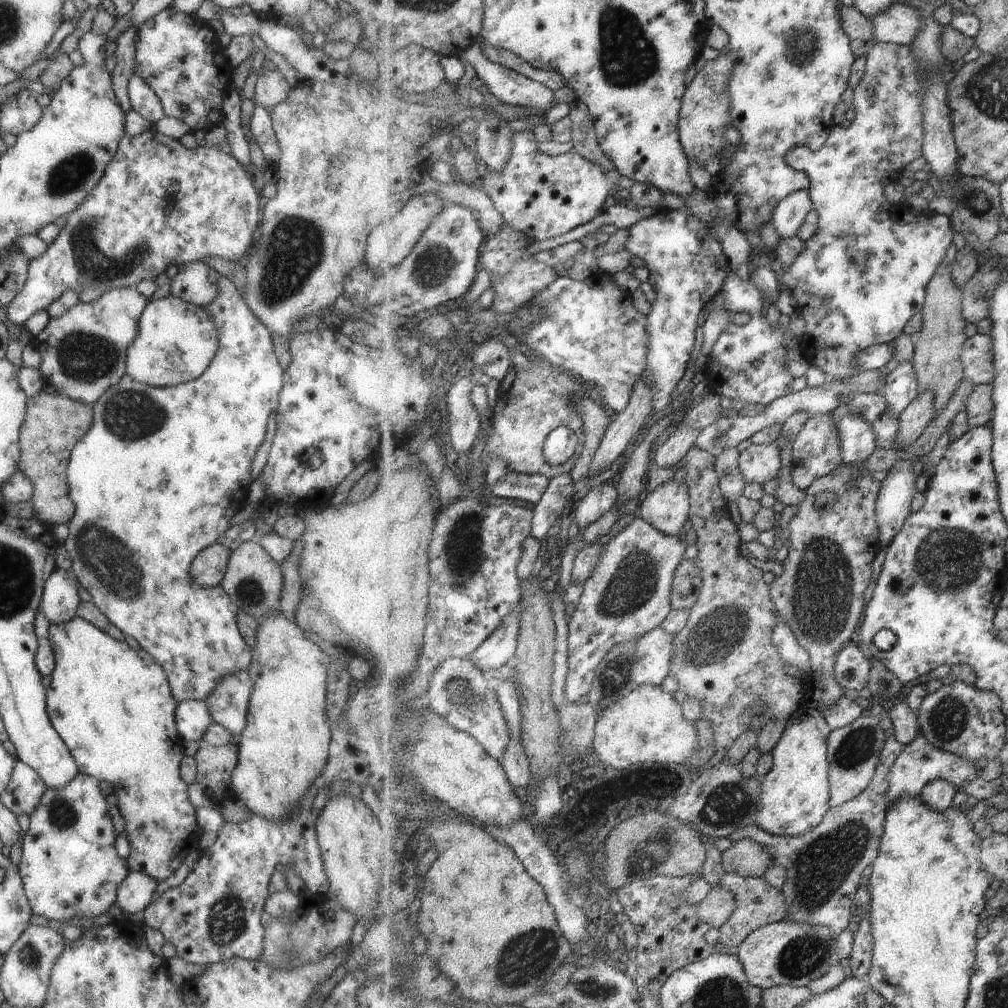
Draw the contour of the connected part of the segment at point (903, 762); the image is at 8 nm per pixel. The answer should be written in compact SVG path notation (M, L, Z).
M919 730L919 734L913 739L913 742L904 747L904 752L892 766L887 798L893 805L902 798L919 797L924 792L924 788L937 779L948 780L961 789L979 777L980 773L970 760L934 747Z

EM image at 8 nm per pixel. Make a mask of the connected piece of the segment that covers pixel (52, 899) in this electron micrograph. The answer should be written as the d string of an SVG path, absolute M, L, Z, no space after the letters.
M77 773L69 782L66 782L62 787L56 789L50 789L47 787L40 795L39 802L35 805L33 812L28 814L29 826L27 831L22 836L20 843L20 861L17 864L17 870L19 878L22 882L22 887L31 907L32 914L39 914L46 919L58 920L61 923L66 923L71 918L84 918L99 916L99 914L105 911L114 911L114 902L116 899L116 888L119 886L120 880L123 880L127 876L128 864L126 859L120 859L115 853L115 847L113 847L115 834L113 833L113 825L111 824L111 817L107 813L107 802L105 797L99 791L99 782L89 775L83 773Z

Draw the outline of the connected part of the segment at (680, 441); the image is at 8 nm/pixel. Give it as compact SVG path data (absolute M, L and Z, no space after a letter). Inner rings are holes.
M699 428L677 429L666 442L655 449L653 466L674 470L683 464L687 454L695 447L699 434Z

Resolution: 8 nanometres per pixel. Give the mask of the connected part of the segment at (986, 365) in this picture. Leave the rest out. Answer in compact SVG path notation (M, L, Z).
M975 334L964 345L961 362L964 363L964 378L975 386L989 385L995 380L993 366L993 340L991 336Z

